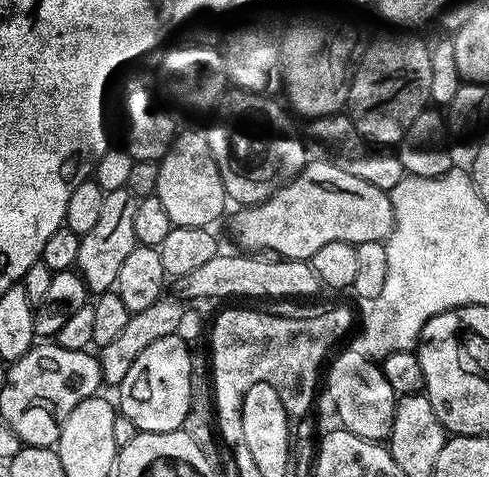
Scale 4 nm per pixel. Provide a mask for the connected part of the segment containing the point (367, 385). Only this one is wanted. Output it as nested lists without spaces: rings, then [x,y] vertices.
[[[360,350],[341,352],[335,356],[332,357],[333,365],[329,368],[329,396],[341,419],[338,420],[340,427],[351,434],[359,434],[359,438],[388,441],[399,397],[391,390],[391,382],[387,382],[380,363]]]

